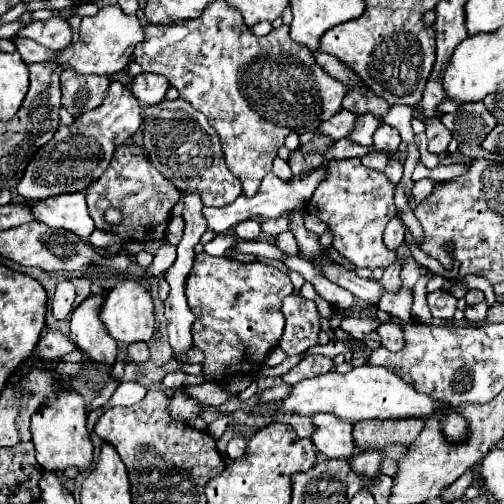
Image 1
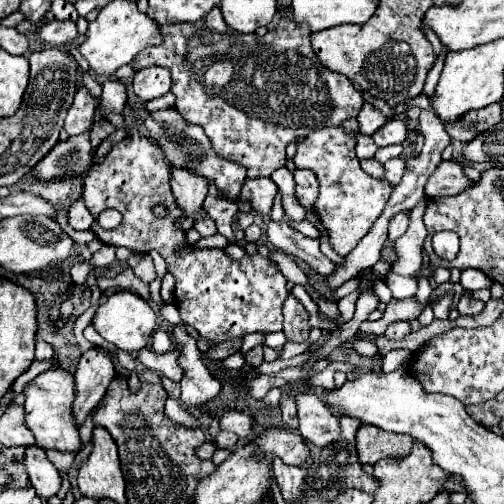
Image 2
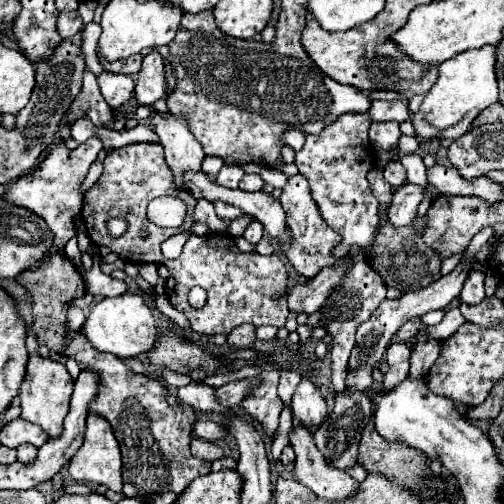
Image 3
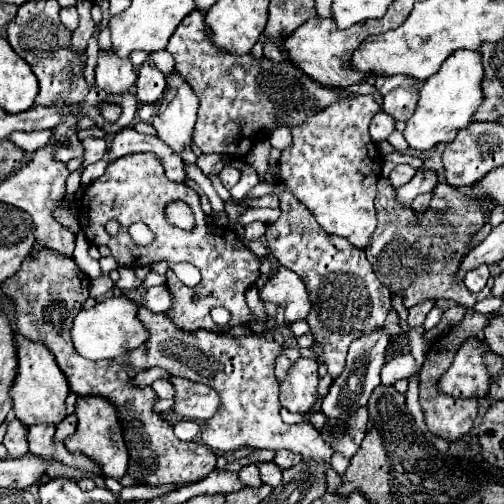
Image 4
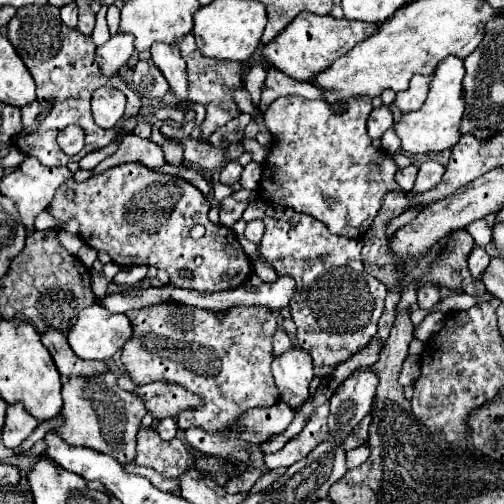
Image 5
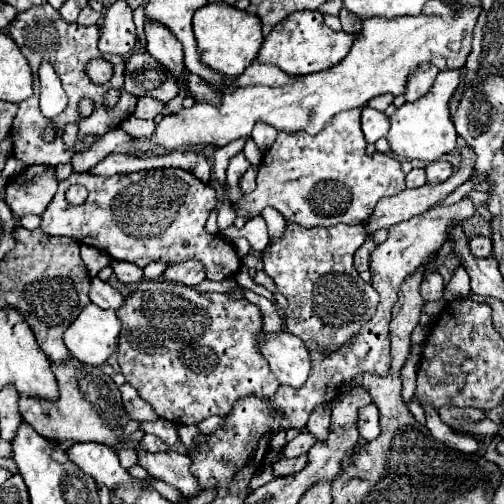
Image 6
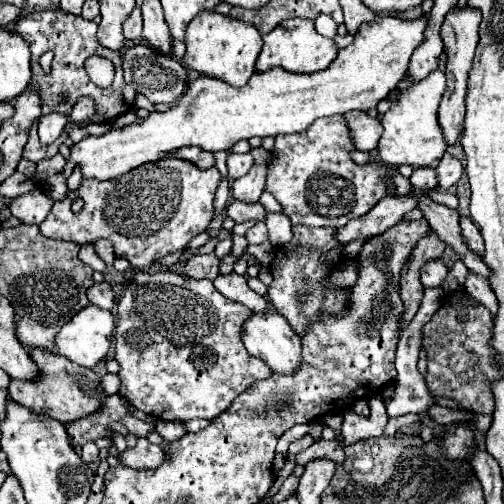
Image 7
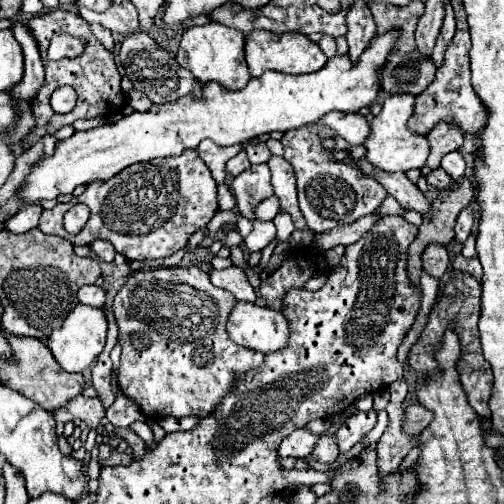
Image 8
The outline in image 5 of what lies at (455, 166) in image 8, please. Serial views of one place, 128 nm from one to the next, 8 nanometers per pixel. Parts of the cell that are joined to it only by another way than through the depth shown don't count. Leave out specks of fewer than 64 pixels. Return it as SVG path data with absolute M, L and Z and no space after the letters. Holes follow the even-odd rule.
M428 160L420 166L418 170L418 176L416 176L416 182L414 182L414 188L410 194L418 194L418 192L428 192L432 188L438 186L438 182L442 180L442 174L444 174L444 166L434 162L434 160Z

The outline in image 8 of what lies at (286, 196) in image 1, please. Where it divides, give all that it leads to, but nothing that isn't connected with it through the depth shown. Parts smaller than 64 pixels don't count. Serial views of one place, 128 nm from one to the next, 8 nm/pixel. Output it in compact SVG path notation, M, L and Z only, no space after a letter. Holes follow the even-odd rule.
M268 164L250 166L246 172L234 178L232 182L232 194L236 198L238 210L250 220L256 220L254 208L262 200L272 196L272 184L270 184L270 168Z

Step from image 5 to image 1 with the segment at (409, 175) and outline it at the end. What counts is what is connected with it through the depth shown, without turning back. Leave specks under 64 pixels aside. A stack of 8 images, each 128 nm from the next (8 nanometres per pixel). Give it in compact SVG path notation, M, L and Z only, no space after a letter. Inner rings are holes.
M390 158L390 162L388 162L384 174L386 174L386 178L388 178L392 184L398 184L398 180L402 178L402 164L400 164L398 160Z

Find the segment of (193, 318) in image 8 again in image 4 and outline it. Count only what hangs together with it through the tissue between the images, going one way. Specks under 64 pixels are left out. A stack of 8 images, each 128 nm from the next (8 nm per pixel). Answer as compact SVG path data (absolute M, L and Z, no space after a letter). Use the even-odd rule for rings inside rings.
M140 308L140 320L142 324L148 328L150 332L150 340L148 344L136 348L130 352L130 364L138 370L146 370L146 368L164 368L174 376L192 380L192 382L202 382L214 390L218 390L222 402L218 412L204 422L202 426L202 442L206 446L210 446L212 450L236 450L240 446L254 446L254 448L266 448L266 450L292 450L296 454L302 454L304 462L320 462L326 466L324 478L326 478L326 486L328 490L338 490L342 486L342 476L332 468L330 458L332 458L332 448L328 448L328 444L324 444L324 440L320 440L318 430L310 424L310 422L300 422L300 424L284 424L280 418L280 388L278 388L278 380L274 376L274 362L282 352L282 346L278 342L268 342L264 336L260 334L250 334L250 336L238 336L232 338L228 334L216 334L216 332L208 332L208 330L194 330L194 332L184 332L180 328L176 328L166 314L154 314L148 308Z

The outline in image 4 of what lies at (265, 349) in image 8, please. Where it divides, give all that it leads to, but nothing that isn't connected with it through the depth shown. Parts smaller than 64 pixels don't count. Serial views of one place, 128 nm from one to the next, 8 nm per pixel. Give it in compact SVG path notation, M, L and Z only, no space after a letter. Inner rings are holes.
M298 358L288 378L280 384L280 404L290 412L310 414L318 402L318 364L312 358Z

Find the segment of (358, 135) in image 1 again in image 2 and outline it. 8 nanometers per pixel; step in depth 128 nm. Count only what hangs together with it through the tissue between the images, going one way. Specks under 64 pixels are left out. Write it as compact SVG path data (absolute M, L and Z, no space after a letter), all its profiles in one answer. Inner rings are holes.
M370 104L362 106L362 110L356 116L356 120L358 120L358 126L360 126L360 134L364 134L364 136L372 136L386 122L386 118L382 116L382 112L376 110Z

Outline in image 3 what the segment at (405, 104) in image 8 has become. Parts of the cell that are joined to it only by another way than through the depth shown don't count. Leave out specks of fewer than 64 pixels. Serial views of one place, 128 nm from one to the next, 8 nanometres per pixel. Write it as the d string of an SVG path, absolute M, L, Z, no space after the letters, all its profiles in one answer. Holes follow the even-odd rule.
M488 44L480 50L468 50L456 54L454 58L440 64L440 74L436 84L426 94L420 110L414 114L412 124L418 138L458 138L468 132L472 120L490 104L498 102L498 82L496 82L496 46Z

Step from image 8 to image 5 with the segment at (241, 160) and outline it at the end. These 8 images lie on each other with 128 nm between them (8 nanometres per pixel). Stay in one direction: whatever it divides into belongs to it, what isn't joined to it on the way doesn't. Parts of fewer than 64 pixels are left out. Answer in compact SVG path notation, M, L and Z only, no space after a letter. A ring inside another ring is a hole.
M232 160L226 164L226 168L220 172L220 182L222 184L228 184L228 186L234 186L238 180L240 180L240 174L242 174L242 166Z

